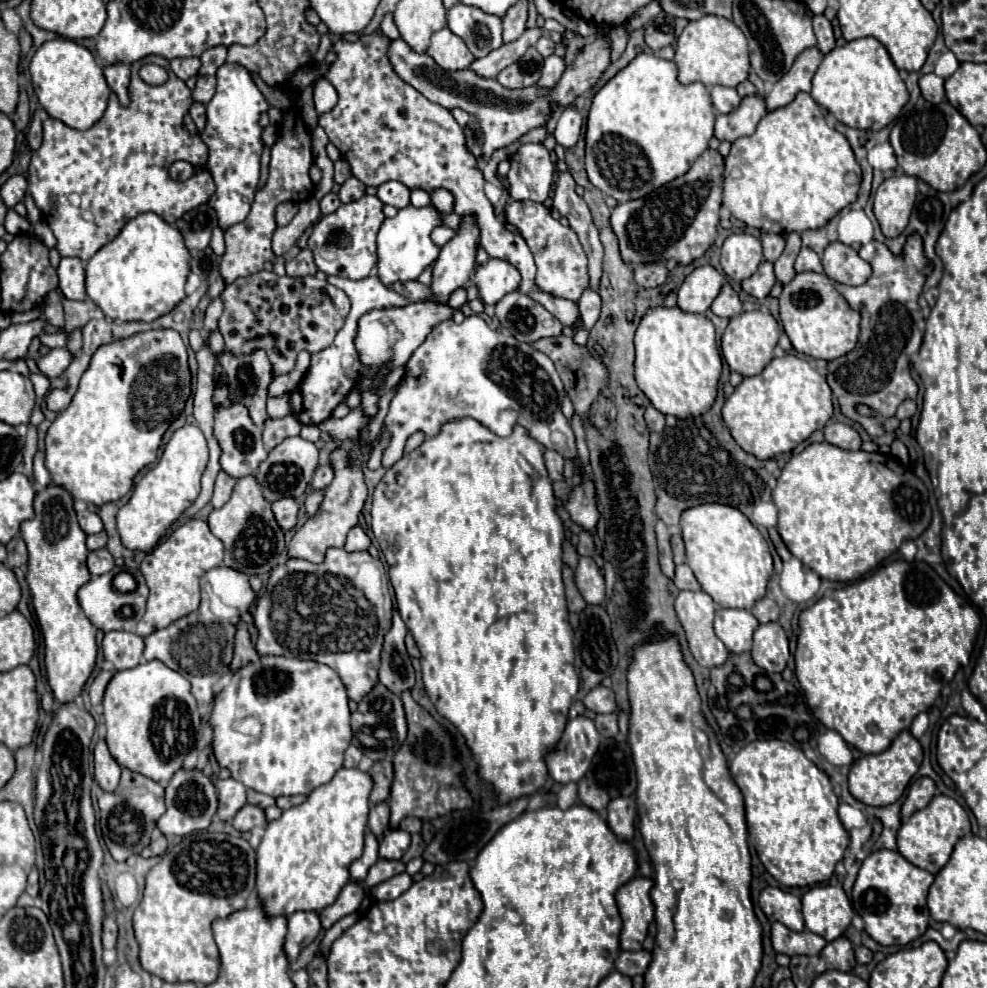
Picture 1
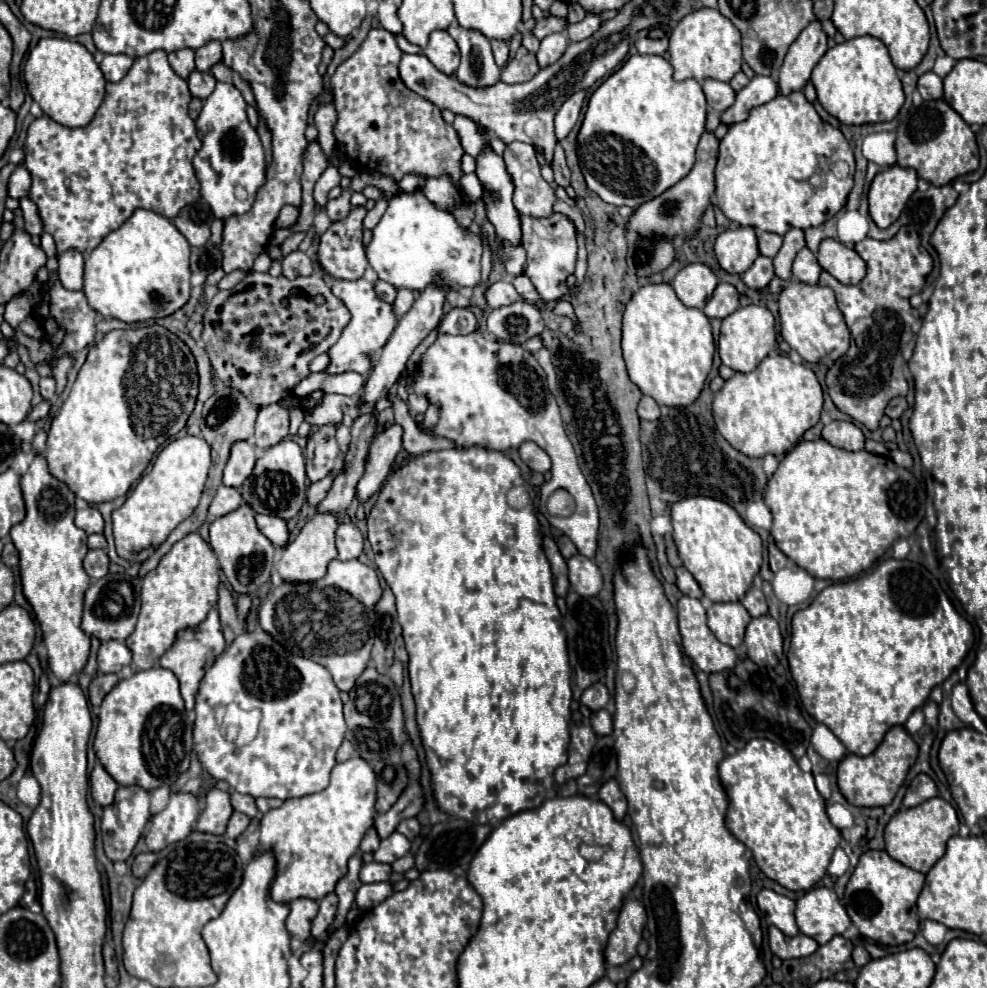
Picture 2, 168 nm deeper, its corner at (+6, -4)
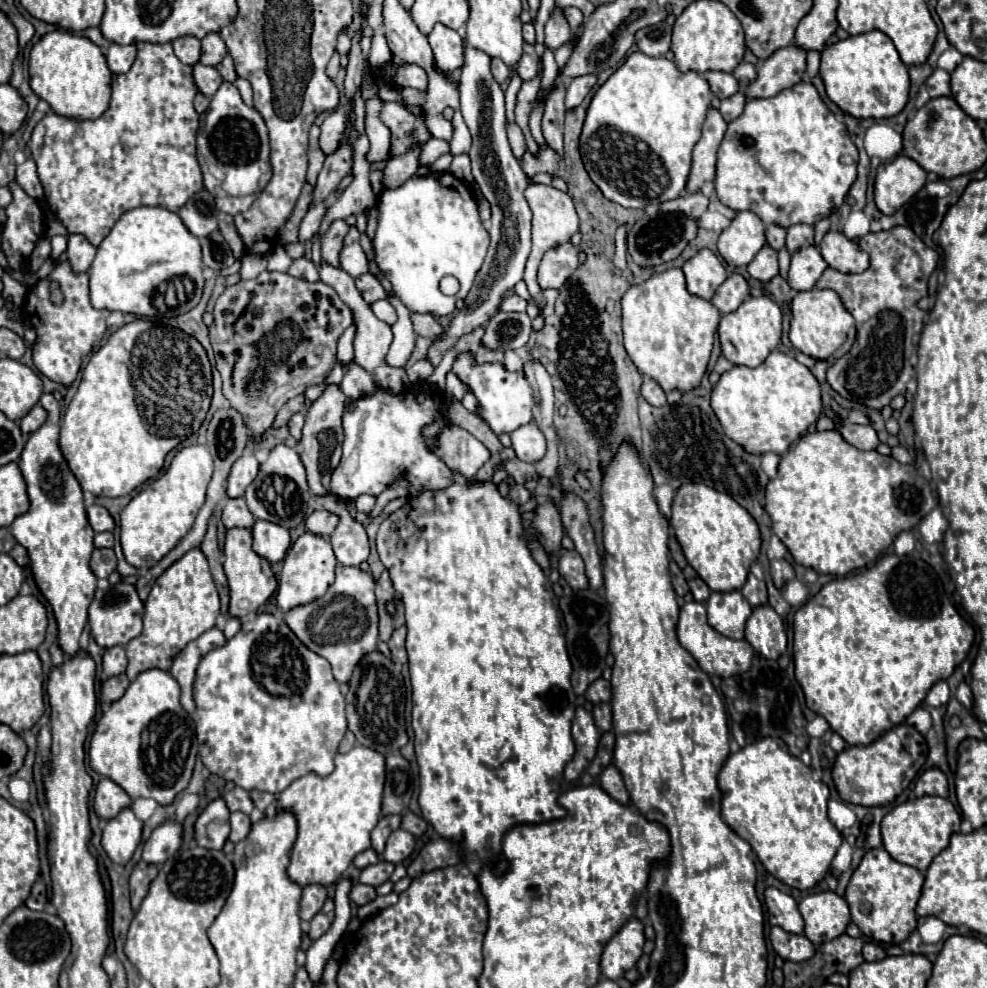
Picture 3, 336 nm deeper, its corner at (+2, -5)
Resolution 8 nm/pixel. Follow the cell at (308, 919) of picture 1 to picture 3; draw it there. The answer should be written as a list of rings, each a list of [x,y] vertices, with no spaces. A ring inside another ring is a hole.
[[[306,885],[300,901],[300,917],[304,921],[310,921],[322,909],[326,897],[328,897],[328,889],[324,885]]]

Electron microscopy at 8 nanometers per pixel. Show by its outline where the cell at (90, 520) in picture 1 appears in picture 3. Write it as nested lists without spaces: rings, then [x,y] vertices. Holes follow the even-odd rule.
[[[92,505],[88,509],[88,521],[96,533],[100,531],[114,531],[114,519],[102,505]]]

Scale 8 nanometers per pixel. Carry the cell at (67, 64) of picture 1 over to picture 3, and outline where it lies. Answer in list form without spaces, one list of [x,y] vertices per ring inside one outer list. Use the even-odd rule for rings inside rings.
[[[56,29],[46,33],[30,51],[30,87],[32,91],[50,103],[52,111],[62,117],[76,119],[96,119],[100,117],[110,103],[110,83],[112,71],[106,65],[106,57],[98,45],[88,37],[74,35],[70,31]]]

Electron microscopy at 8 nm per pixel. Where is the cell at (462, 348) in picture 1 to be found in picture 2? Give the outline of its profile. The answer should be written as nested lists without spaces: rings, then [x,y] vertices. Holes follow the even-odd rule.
[[[480,330],[460,336],[444,334],[422,354],[412,390],[440,408],[440,420],[434,434],[452,440],[458,446],[480,444],[492,450],[516,450],[522,442],[536,442],[552,458],[552,478],[540,490],[542,512],[546,512],[546,500],[554,490],[568,490],[576,500],[574,514],[568,518],[546,518],[576,544],[580,554],[594,558],[598,548],[598,508],[592,490],[576,464],[576,454],[564,432],[556,398],[546,382],[546,372],[532,352],[518,344],[488,340]]]

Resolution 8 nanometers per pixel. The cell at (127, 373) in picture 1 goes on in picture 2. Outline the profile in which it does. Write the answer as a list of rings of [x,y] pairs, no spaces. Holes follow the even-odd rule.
[[[152,324],[152,326],[144,326],[144,328],[134,328],[134,330],[112,330],[104,336],[104,340],[96,342],[90,350],[88,350],[88,358],[84,362],[84,366],[80,368],[78,372],[78,378],[70,390],[70,396],[64,400],[62,408],[58,410],[58,414],[54,416],[52,420],[52,426],[48,430],[48,442],[46,442],[46,462],[48,462],[48,470],[52,472],[52,476],[56,476],[60,482],[64,482],[70,492],[74,492],[74,496],[78,498],[84,498],[88,504],[100,504],[100,502],[110,502],[114,498],[120,498],[120,496],[126,496],[126,492],[130,490],[130,486],[142,476],[142,472],[148,468],[148,464],[152,462],[156,450],[160,444],[164,444],[168,438],[172,438],[174,434],[178,434],[192,408],[194,408],[194,402],[196,402],[196,394],[198,394],[198,374],[196,374],[196,362],[194,362],[194,356],[190,354],[190,350],[186,348],[186,344],[176,336],[172,334],[170,330],[158,326],[158,324]]]

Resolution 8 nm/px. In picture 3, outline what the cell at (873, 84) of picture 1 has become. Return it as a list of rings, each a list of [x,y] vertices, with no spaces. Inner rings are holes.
[[[868,31],[862,35],[854,35],[848,37],[844,41],[838,41],[834,45],[828,45],[822,51],[822,63],[820,63],[820,77],[824,79],[826,85],[826,93],[830,97],[830,101],[834,101],[840,109],[844,109],[846,113],[854,115],[856,119],[886,119],[886,117],[894,117],[898,115],[906,101],[908,101],[908,93],[910,93],[910,77],[908,77],[908,67],[900,61],[900,55],[892,43],[892,39],[888,35],[884,35],[882,31]]]

